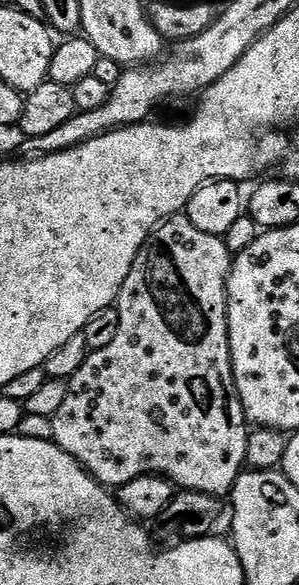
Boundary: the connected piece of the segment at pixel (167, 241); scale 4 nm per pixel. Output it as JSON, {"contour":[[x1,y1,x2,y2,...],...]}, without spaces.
{"contour":[[177,214,159,224,152,229,151,236,148,237,147,242,142,246,142,250,134,258,130,274,126,278,126,282,120,288,118,297,118,311,120,314,120,325,114,334,114,342,110,342,110,346,105,348,97,348,89,356,84,359,84,364,75,374,67,381,68,393,66,400,62,402,62,406,58,406,58,414,50,417,52,421,52,440,59,446,66,454,70,454,85,472,88,472,100,484,104,485,109,490,121,488,126,482,130,482,139,476,165,476,167,480,171,480,177,489,186,492,201,492,202,494,210,494,217,498,224,498,231,493,232,488,236,485,236,480,239,478,242,469,246,464,246,442,248,441,248,433,250,431,249,425,244,419,244,407,240,401,240,395,236,393,236,384,232,380,232,359,230,358,230,342,228,341,228,272,232,268,234,256,229,252,228,248,219,236,211,236,210,234,202,234,202,230,198,230,198,226,194,226,194,222,188,220,187,215]]}

